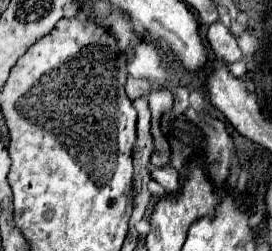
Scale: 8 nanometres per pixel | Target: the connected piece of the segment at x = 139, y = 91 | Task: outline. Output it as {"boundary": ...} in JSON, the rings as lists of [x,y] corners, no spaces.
{"boundary":[[[133,76],[127,78],[127,86],[125,86],[125,88],[127,88],[127,96],[129,96],[129,100],[143,98],[143,96],[147,96],[149,90],[151,90],[151,86],[149,86],[147,80],[137,80],[137,78],[133,78]]]}

